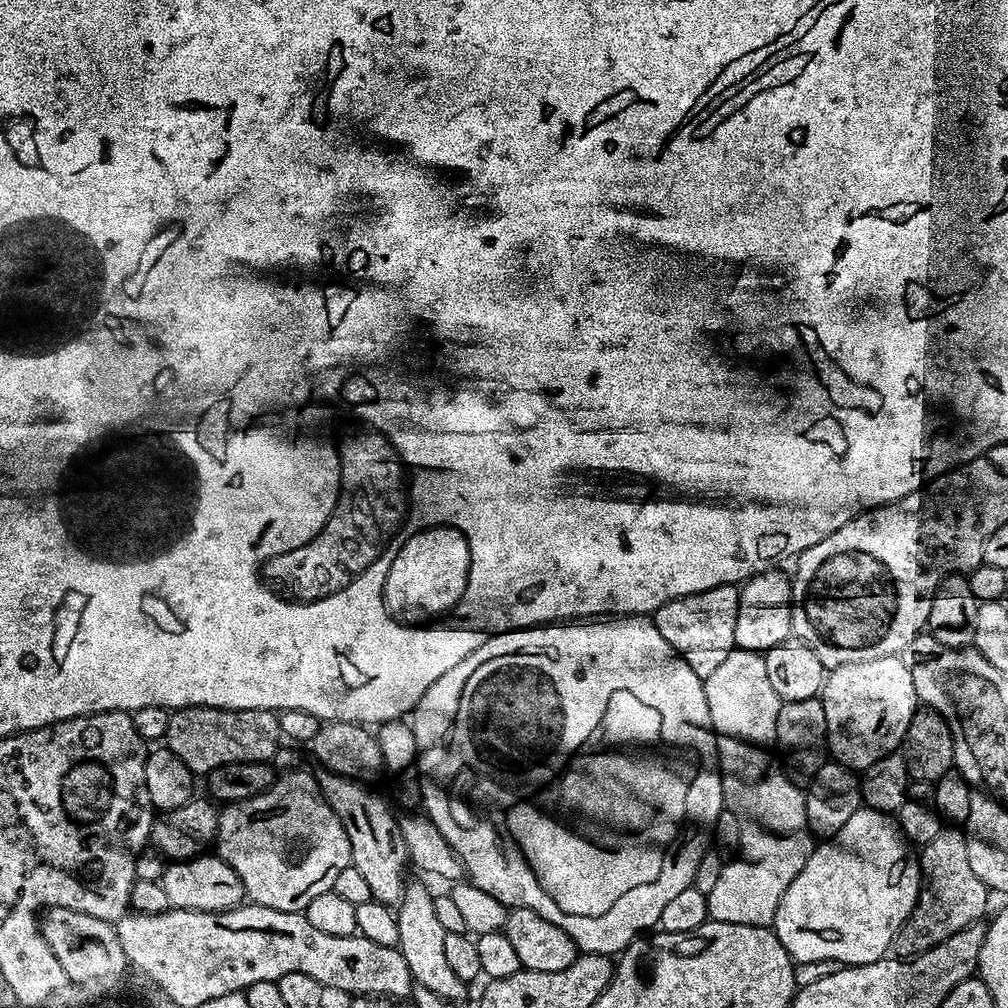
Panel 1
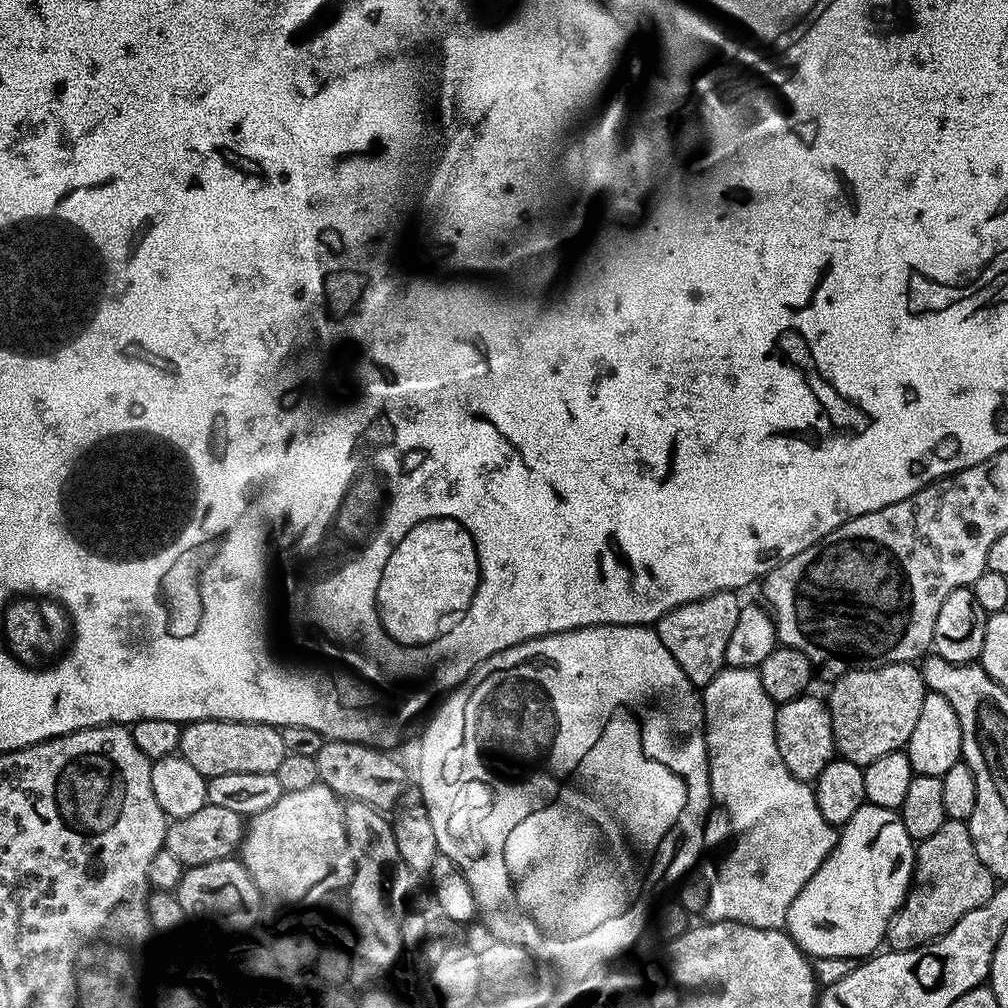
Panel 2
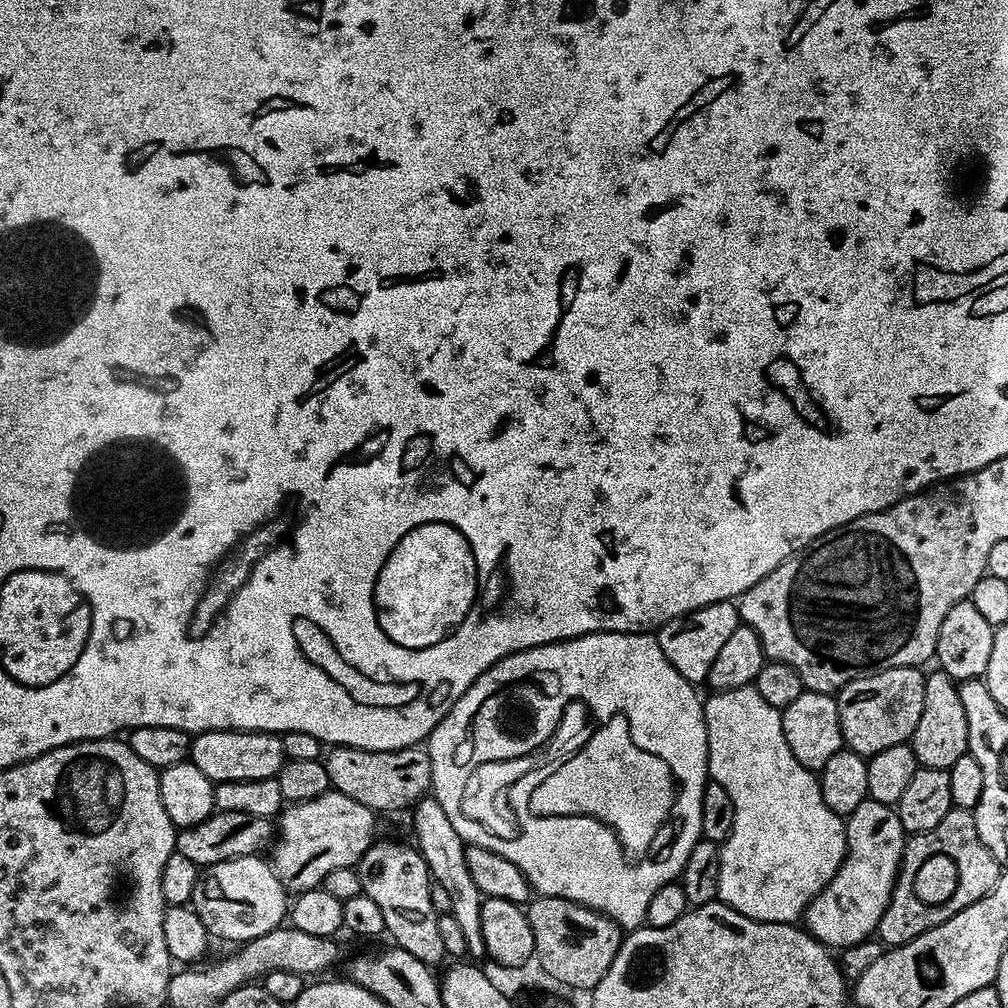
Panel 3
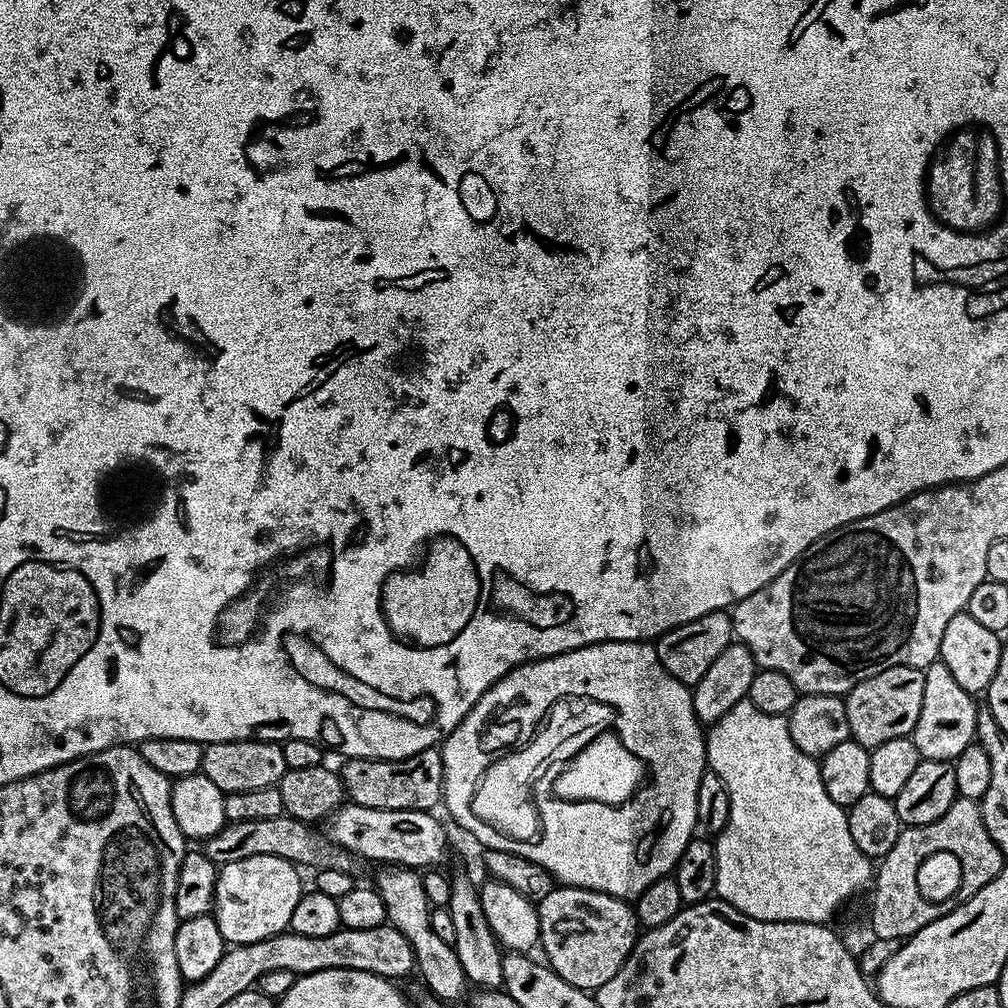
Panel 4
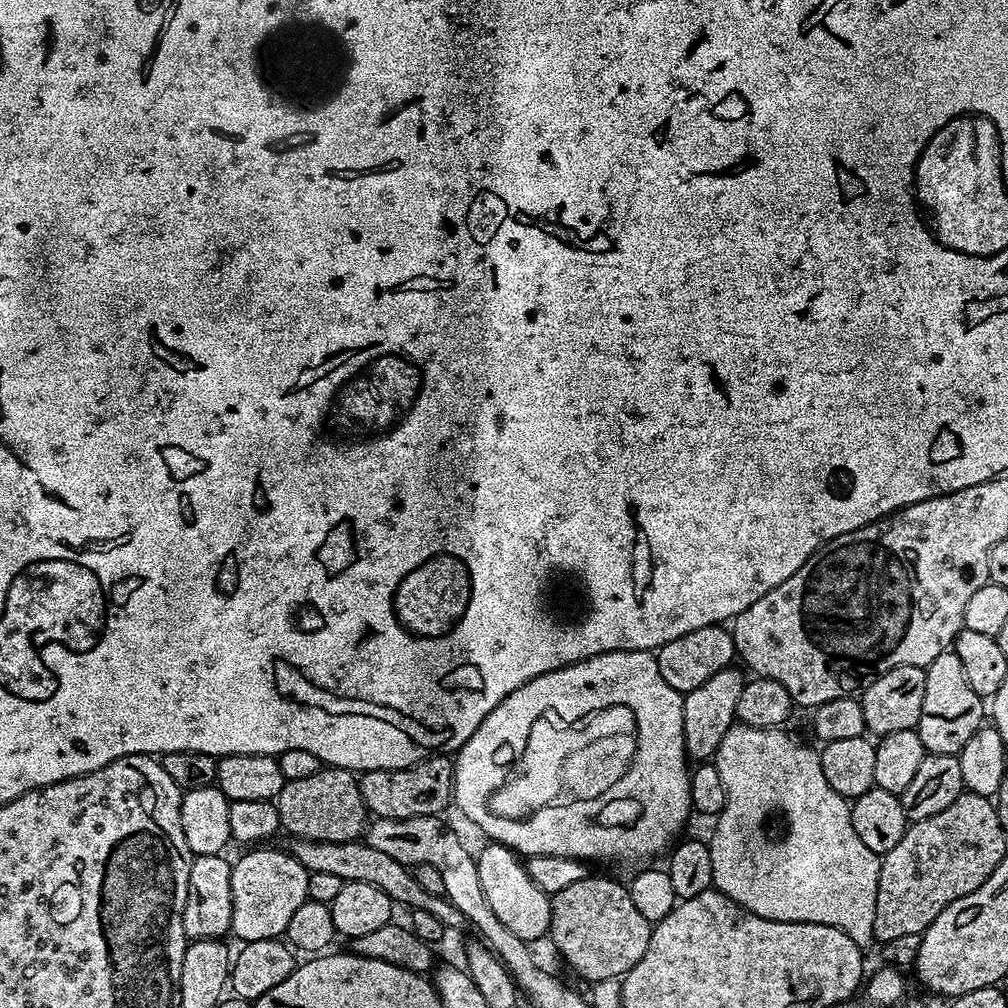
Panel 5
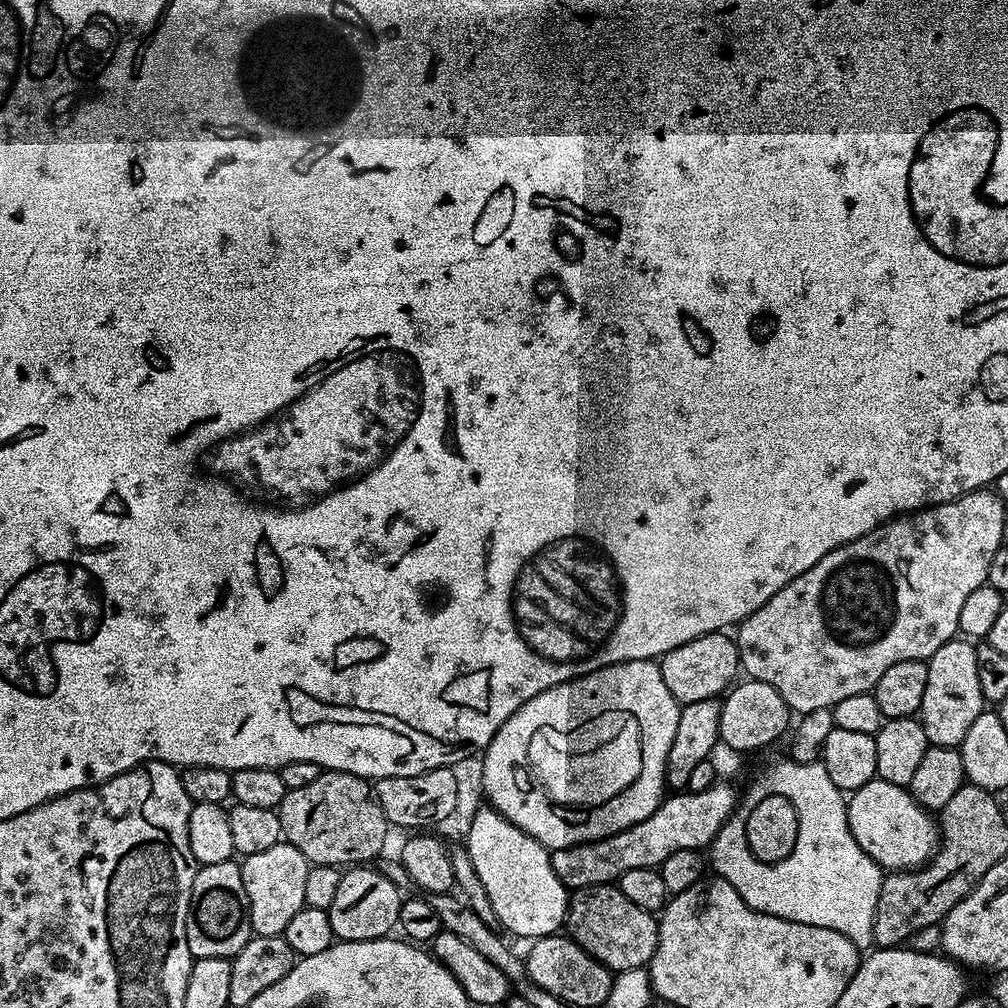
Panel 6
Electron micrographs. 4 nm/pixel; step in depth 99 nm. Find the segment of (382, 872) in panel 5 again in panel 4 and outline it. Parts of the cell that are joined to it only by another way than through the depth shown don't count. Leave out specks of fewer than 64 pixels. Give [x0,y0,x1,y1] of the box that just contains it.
[202,815,358,873]

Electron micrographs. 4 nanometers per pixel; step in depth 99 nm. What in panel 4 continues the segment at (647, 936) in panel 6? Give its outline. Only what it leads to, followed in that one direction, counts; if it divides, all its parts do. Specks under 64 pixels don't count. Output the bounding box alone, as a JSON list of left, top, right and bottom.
[536,886,638,990]

